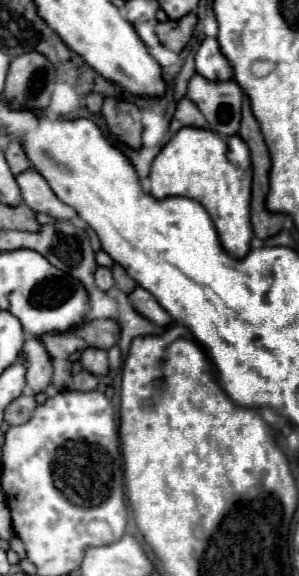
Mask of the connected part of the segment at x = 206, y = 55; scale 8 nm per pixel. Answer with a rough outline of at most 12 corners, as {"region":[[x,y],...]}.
{"region":[[205,38],[195,66],[207,80],[229,80],[231,68],[215,38]]}

